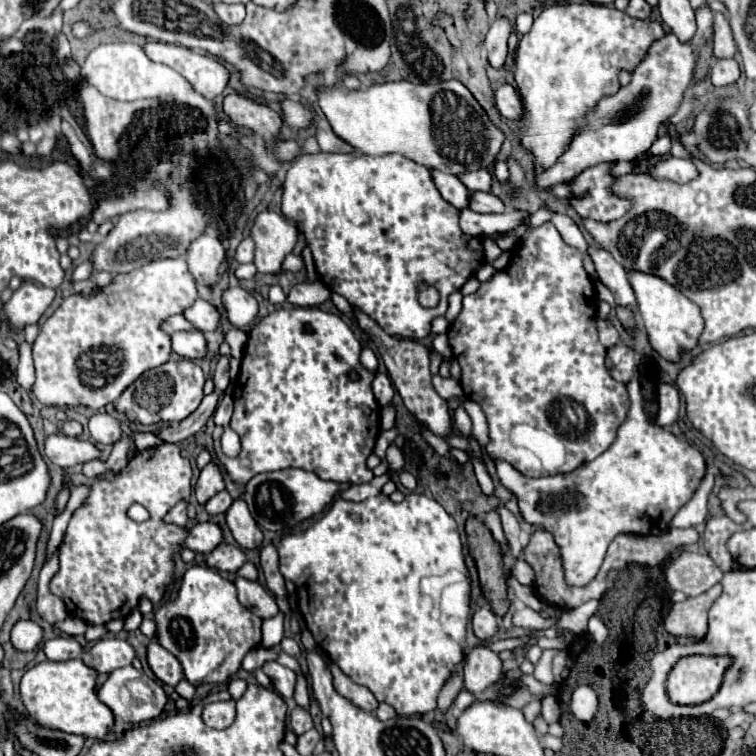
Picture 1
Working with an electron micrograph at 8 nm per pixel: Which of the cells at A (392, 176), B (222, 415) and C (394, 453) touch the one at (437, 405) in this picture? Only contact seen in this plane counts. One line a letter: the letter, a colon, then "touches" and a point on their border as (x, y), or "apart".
A: touches (381, 326)
B: apart
C: apart

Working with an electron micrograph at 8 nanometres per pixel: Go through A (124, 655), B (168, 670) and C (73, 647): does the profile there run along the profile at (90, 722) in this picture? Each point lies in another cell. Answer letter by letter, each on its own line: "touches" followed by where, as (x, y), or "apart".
A: touches (90, 666)
B: apart
C: touches (63, 660)

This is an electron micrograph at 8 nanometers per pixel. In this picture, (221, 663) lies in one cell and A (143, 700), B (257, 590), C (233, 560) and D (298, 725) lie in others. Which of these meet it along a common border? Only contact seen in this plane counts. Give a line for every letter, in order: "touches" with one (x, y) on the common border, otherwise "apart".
A: apart
B: touches (243, 605)
C: touches (209, 566)
D: apart

